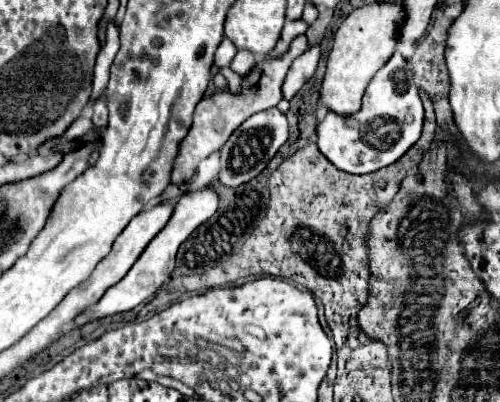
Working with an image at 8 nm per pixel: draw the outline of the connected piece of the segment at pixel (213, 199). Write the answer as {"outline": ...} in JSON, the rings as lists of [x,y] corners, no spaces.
{"outline":[[[209,187],[193,193],[193,195],[183,195],[177,205],[175,205],[175,211],[169,219],[169,223],[161,229],[161,233],[147,245],[145,253],[141,253],[141,257],[137,259],[137,263],[129,269],[129,273],[115,285],[111,287],[103,299],[91,307],[87,307],[83,313],[77,315],[75,319],[75,327],[83,327],[91,321],[97,321],[97,319],[103,319],[103,317],[109,317],[109,315],[115,315],[115,313],[123,313],[123,311],[131,311],[135,309],[139,303],[143,303],[145,299],[149,299],[161,285],[163,281],[171,275],[173,267],[175,267],[175,255],[177,255],[177,249],[179,245],[201,225],[205,223],[213,213],[217,211],[217,193],[211,191]]]}

